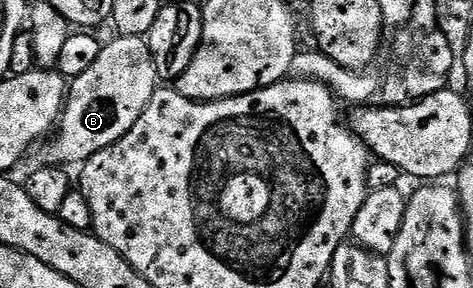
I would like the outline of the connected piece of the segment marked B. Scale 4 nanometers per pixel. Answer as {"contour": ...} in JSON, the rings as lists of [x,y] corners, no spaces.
{"contour":[[[115,37],[111,44],[103,46],[90,69],[70,80],[63,114],[59,116],[57,130],[50,136],[46,162],[51,165],[86,163],[93,153],[101,153],[101,149],[113,145],[133,129],[156,89],[157,76],[146,38]]]}

